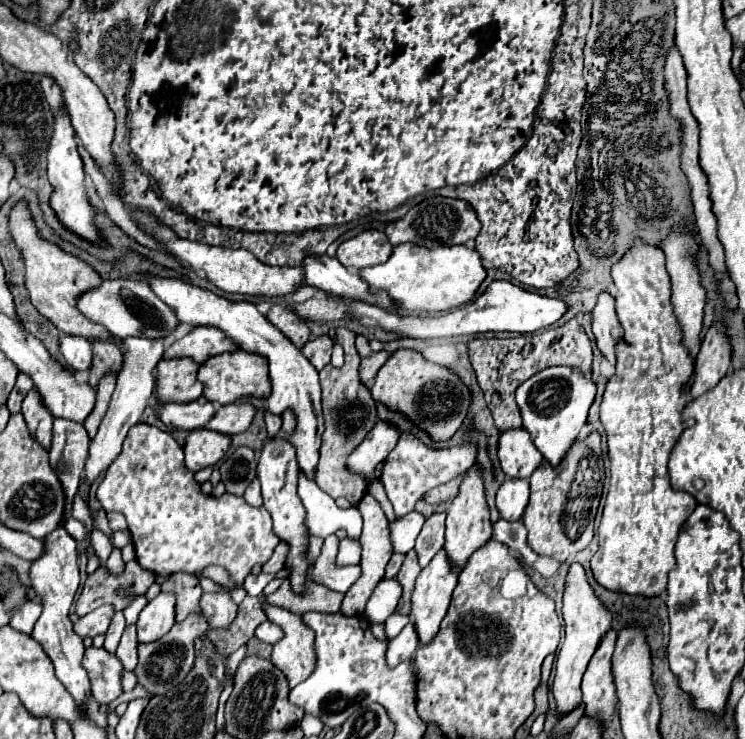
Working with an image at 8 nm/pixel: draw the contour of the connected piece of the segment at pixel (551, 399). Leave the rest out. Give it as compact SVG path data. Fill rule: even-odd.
M569 366L545 368L517 388L515 394L523 416L523 428L531 434L533 444L553 468L561 464L567 450L575 444L579 430L585 426L595 392L595 384L587 380L581 370Z

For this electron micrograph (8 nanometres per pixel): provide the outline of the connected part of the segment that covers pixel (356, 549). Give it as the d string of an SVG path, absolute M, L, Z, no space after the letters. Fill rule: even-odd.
M341 540L339 542L339 554L337 554L337 566L353 566L359 564L361 558L361 546L357 540Z

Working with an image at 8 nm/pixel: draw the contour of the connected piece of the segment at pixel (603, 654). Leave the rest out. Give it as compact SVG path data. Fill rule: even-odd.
M613 628L601 638L587 666L587 672L583 676L583 686L581 686L585 714L597 716L603 722L609 722L617 706L617 696L613 688L613 678L611 678L611 654L615 648L615 638L617 638L617 632Z

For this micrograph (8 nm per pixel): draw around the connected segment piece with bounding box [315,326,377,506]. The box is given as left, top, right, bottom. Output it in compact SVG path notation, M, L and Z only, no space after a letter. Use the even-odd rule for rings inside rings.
M337 328L335 332L337 342L345 350L345 364L341 368L335 368L327 364L321 372L321 390L323 390L323 418L325 418L325 432L321 436L321 450L319 450L319 464L315 472L315 482L321 490L325 490L333 498L347 498L351 506L357 506L365 492L367 492L367 482L365 476L355 474L347 468L347 458L353 454L353 450L363 442L363 438L369 434L369 430L377 422L377 404L365 388L365 384L359 378L359 362L361 356L355 350L355 332L349 328Z

